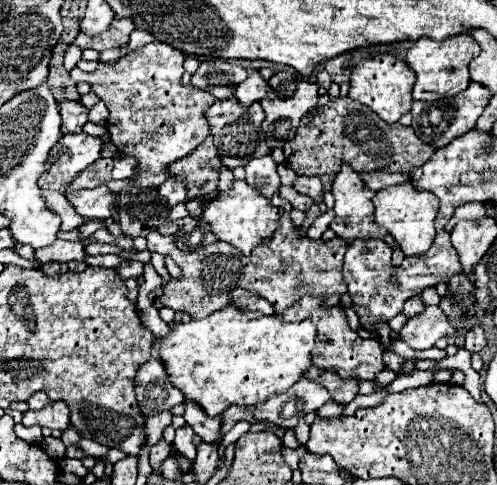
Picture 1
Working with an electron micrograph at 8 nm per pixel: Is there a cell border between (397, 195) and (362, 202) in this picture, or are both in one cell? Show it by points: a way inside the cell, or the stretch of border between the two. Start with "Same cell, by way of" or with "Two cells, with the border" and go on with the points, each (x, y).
Two cells, with the border (376, 192), (376, 195), (373, 199), (373, 203), (375, 206), (374, 218), (375, 221), (382, 228), (385, 228), (389, 233)

